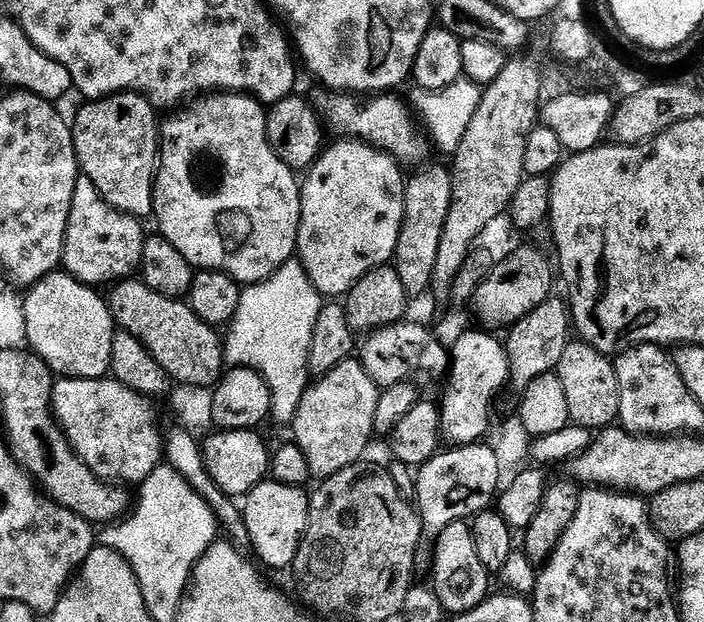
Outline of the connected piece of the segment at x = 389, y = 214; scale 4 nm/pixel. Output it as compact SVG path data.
M341 139L340 144L336 144L327 149L326 155L323 157L322 164L325 164L328 169L323 172L320 166L311 169L308 184L303 185L302 195L304 197L304 211L310 217L312 216L312 236L317 240L320 245L316 248L316 270L314 272L313 281L317 287L323 292L323 295L328 298L340 298L338 296L351 293L352 289L364 276L369 272L373 272L376 268L383 268L395 257L396 248L400 245L401 236L404 232L405 226L405 205L406 205L406 176L403 176L401 165L394 159L393 156L388 155L386 152L381 152L378 148L373 148L371 144L362 144L358 140L345 140Z

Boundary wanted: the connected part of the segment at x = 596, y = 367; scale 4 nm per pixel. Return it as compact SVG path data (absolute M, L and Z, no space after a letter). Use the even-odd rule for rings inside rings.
M569 342L558 369L566 400L570 406L570 420L577 428L603 430L613 427L620 419L620 383L615 363L605 353L590 344Z

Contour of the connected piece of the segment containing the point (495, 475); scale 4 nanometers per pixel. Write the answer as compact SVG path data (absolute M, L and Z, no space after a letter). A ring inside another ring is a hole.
M477 442L456 446L448 450L452 452L441 450L437 452L433 460L427 460L425 464L419 465L420 477L416 480L417 501L415 500L415 503L418 505L421 520L429 529L439 530L451 524L471 521L480 513L487 512L493 507L502 488L502 483L500 484L500 460L496 457L495 450L487 448L486 445L487 443Z

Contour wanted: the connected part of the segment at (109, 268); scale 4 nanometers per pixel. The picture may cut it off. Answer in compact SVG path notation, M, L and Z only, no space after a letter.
M92 183L77 187L72 223L68 225L68 243L64 249L67 271L89 286L112 286L135 277L136 267L146 260L144 228L140 224L143 223L137 217L113 208Z

